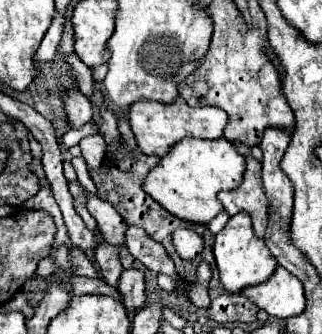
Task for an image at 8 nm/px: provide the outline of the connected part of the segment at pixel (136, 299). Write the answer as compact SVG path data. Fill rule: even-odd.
M130 267L122 271L122 277L118 281L118 291L124 297L124 305L128 311L140 309L146 303L146 293L144 293L144 271Z

